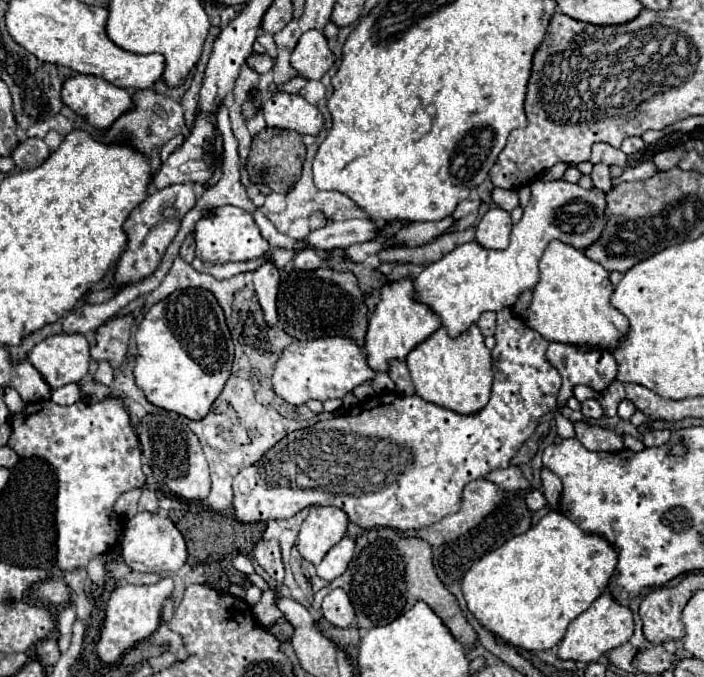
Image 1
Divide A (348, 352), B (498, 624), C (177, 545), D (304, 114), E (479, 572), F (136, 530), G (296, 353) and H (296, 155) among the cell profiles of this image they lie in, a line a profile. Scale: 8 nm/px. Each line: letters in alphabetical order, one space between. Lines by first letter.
A G
B E
C F
D
H

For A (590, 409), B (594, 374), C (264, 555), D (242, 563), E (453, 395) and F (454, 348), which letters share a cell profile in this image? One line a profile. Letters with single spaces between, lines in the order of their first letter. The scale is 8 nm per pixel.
A
B
C
D
E F

